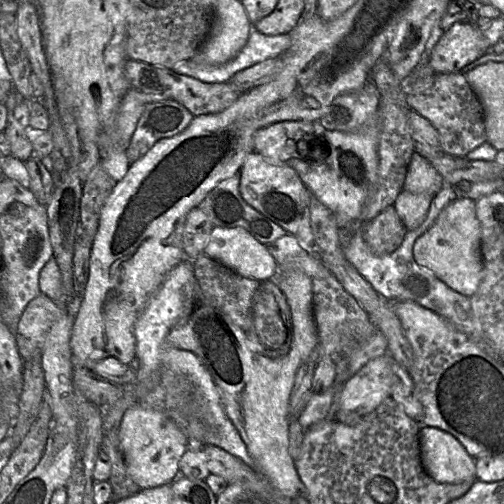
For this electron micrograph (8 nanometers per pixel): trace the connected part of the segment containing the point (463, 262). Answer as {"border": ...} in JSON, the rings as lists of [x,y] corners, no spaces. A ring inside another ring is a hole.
{"border":[[[469,197],[456,198],[439,214],[433,226],[416,241],[415,261],[431,270],[450,288],[465,296],[472,296],[482,278],[483,259],[480,247],[480,222],[476,203]]]}

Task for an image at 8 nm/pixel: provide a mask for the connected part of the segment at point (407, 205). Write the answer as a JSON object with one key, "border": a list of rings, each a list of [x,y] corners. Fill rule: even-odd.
{"border":[[[402,191],[393,207],[408,231],[417,229],[424,221],[434,196]]]}

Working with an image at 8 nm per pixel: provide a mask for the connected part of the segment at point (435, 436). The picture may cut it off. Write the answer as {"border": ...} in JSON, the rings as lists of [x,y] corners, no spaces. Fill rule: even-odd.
{"border":[[[421,426],[421,461],[425,471],[439,483],[474,481],[475,459],[451,434],[441,429]]]}

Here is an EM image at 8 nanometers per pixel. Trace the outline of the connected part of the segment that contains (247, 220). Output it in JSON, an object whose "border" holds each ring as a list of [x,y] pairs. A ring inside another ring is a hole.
{"border":[[[237,173],[221,181],[198,206],[208,216],[214,227],[242,228],[266,247],[287,234],[286,230],[255,210],[243,199],[240,194],[239,185],[240,176]]]}

